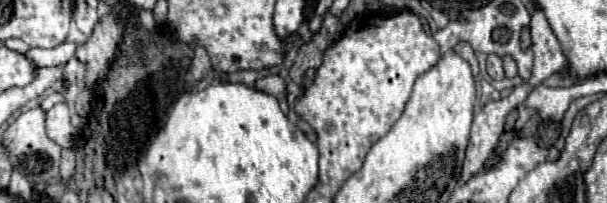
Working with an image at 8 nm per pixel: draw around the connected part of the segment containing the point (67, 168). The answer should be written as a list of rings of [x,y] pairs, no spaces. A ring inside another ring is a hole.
[[[67,148],[63,150],[63,156],[61,156],[61,180],[67,182],[73,172],[75,172],[75,154],[71,148]]]

